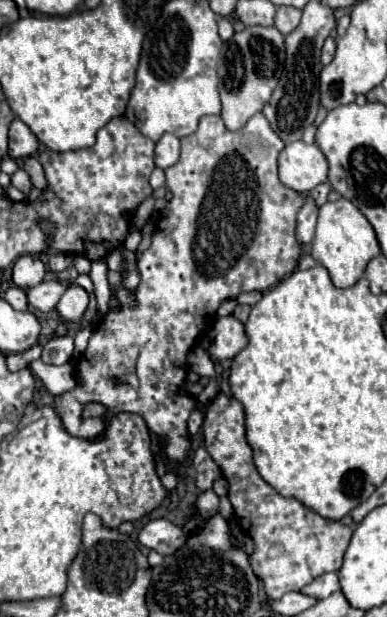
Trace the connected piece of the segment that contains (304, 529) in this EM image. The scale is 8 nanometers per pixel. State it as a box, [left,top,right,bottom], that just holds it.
[205,393,353,601]

